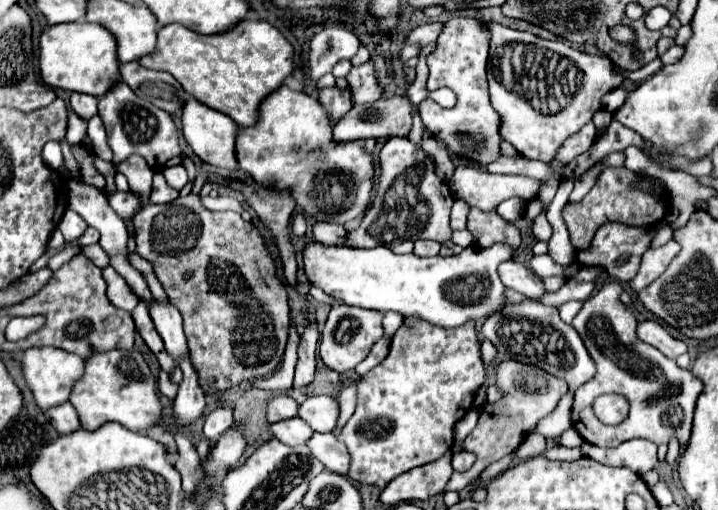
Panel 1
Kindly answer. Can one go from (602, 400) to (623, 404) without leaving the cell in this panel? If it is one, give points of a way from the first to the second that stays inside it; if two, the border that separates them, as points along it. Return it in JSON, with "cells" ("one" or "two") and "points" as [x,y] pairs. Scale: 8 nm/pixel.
{"cells":"one","points":[[613,398]]}

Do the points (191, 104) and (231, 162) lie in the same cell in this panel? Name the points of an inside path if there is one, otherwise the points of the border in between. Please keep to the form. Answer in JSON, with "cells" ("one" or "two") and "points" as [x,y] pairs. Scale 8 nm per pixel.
{"cells":"one","points":[[204,134]]}

